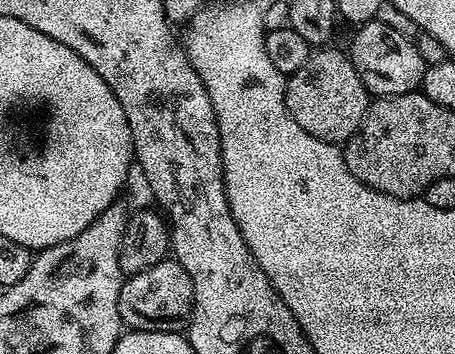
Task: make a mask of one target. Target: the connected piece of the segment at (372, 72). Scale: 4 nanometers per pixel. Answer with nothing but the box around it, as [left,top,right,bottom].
[350,19,426,97]

